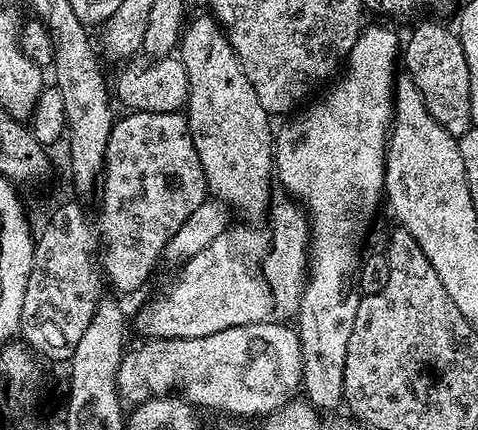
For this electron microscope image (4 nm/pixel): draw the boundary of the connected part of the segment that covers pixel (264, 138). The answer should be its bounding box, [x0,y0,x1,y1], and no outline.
[177,16,273,217]

